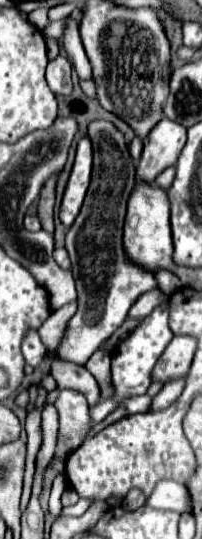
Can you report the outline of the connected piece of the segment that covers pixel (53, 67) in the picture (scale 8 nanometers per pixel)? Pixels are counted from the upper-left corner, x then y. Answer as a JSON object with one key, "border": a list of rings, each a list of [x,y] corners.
{"border":[[[59,55],[47,65],[47,83],[55,95],[69,95],[73,91],[71,83],[71,63],[67,55]]]}

